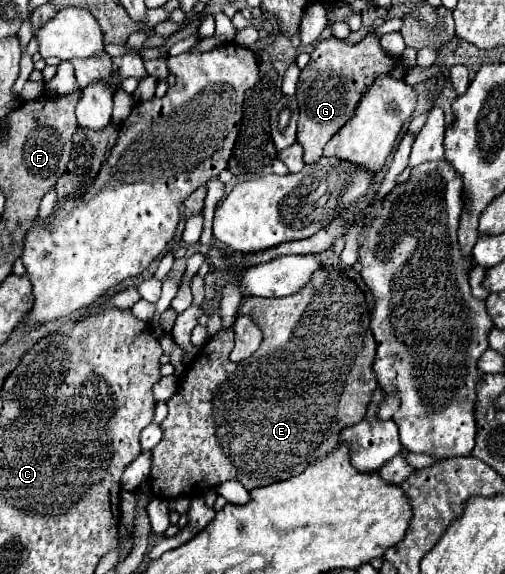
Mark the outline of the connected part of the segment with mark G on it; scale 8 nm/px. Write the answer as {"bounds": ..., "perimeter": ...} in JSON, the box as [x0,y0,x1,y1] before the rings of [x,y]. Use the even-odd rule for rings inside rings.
{"bounds":[296,32,404,164],"perimeter":[[[370,32],[358,44],[346,44],[344,40],[338,40],[334,36],[318,42],[314,52],[310,54],[310,62],[300,72],[300,80],[296,84],[296,100],[300,106],[298,142],[304,148],[306,164],[314,164],[322,158],[322,150],[328,140],[352,118],[352,112],[356,112],[356,104],[362,100],[364,92],[378,76],[404,80],[402,58],[384,52],[378,34]]]}

